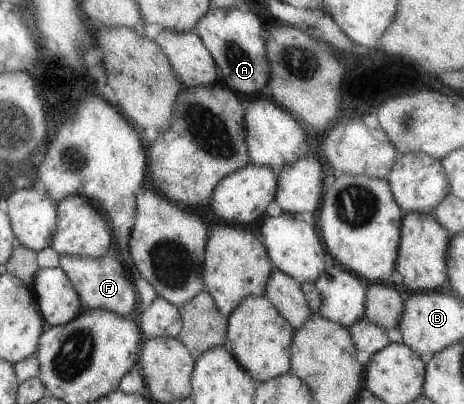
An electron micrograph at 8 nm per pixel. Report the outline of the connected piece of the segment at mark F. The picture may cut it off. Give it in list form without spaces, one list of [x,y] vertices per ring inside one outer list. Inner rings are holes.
[[[60,256],[60,268],[70,279],[80,304],[85,310],[109,310],[124,318],[131,318],[137,310],[137,295],[124,265],[110,256],[99,259]]]

